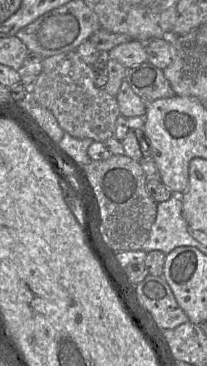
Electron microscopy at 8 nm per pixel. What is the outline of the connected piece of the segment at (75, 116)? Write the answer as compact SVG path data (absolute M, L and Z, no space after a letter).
M76 51L44 58L42 71L29 88L31 99L52 112L60 127L71 136L100 142L114 137L120 115L117 99L95 85L93 67L83 62Z

